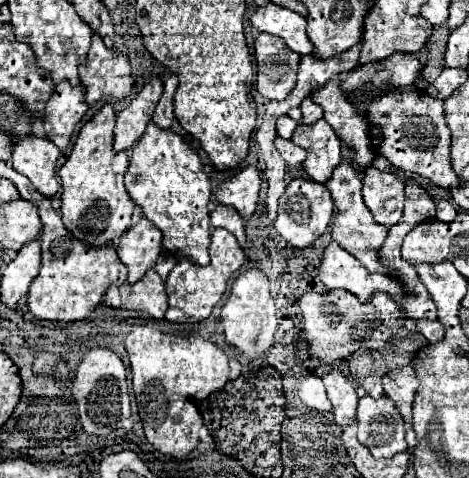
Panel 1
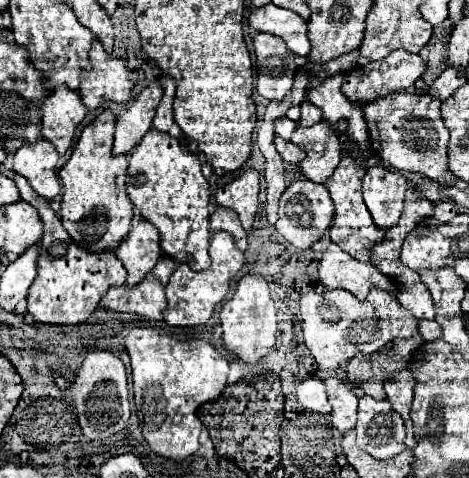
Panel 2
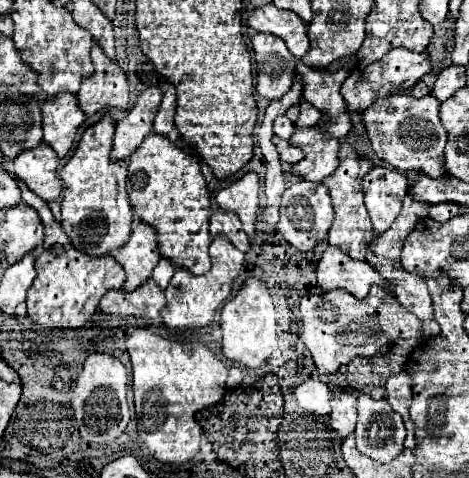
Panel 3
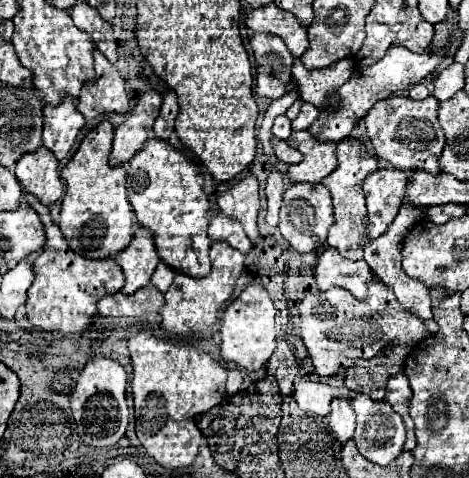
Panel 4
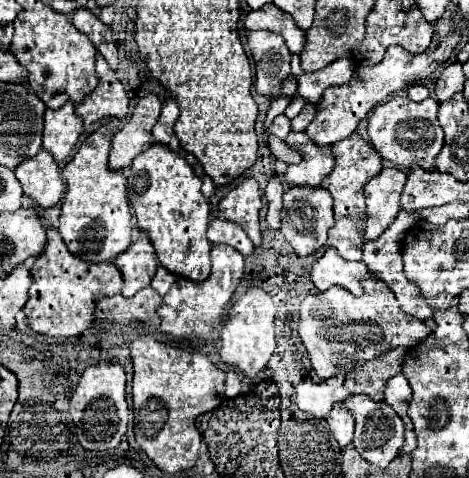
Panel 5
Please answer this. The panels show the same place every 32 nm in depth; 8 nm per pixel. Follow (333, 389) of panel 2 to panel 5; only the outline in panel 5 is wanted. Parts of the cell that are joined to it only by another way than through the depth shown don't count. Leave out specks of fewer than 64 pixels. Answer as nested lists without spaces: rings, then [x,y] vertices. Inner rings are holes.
[[[342,402],[334,404],[332,412],[326,418],[330,432],[334,434],[340,450],[344,450],[350,442],[352,442],[352,434],[354,434],[354,416],[344,408]]]

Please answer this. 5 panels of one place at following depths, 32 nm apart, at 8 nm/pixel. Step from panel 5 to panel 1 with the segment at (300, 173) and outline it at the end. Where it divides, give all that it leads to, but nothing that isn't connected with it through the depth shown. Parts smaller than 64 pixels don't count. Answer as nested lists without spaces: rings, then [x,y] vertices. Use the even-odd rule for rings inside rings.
[[[322,118],[312,126],[298,124],[292,134],[292,142],[308,152],[304,160],[304,172],[314,182],[326,182],[332,176],[332,170],[340,164],[340,138],[332,132],[330,124]]]

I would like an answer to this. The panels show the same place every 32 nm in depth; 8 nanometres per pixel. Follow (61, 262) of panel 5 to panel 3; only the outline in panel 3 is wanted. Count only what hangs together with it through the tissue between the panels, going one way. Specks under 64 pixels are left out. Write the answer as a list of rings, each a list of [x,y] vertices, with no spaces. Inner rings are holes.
[[[18,182],[22,190],[22,200],[32,206],[42,224],[44,224],[44,246],[40,256],[36,258],[36,278],[28,290],[26,306],[28,316],[36,326],[42,328],[62,328],[62,330],[78,330],[88,324],[92,314],[98,310],[100,298],[108,290],[118,290],[124,286],[124,268],[112,258],[112,256],[100,256],[92,258],[76,248],[72,248],[68,236],[60,228],[60,224],[54,220],[48,204],[40,200],[36,194],[32,194],[24,182]]]

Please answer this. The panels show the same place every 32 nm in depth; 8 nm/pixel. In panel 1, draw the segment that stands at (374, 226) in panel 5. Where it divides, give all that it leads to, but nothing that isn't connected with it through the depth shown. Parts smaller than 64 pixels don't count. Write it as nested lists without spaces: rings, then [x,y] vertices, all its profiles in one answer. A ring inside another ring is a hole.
[[[374,166],[364,172],[362,196],[372,212],[374,220],[386,228],[394,226],[402,218],[406,182],[394,172],[382,172]]]

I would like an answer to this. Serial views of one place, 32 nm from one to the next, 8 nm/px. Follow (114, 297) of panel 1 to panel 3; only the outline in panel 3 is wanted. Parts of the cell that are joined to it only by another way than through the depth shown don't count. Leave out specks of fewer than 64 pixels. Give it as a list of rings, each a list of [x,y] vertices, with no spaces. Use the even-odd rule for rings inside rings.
[[[150,278],[148,284],[136,288],[134,292],[124,292],[124,290],[108,292],[100,300],[98,310],[114,316],[138,316],[150,320],[152,324],[162,324],[160,310],[164,308],[164,304],[166,304],[164,292]]]

